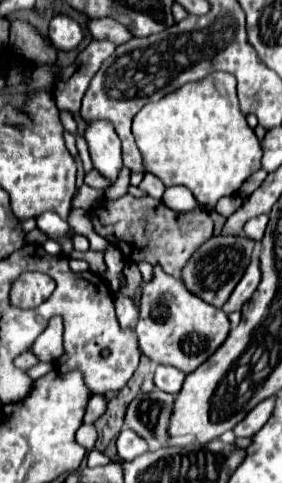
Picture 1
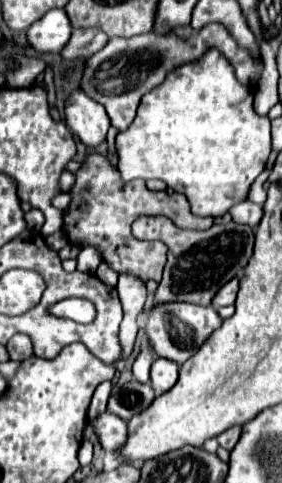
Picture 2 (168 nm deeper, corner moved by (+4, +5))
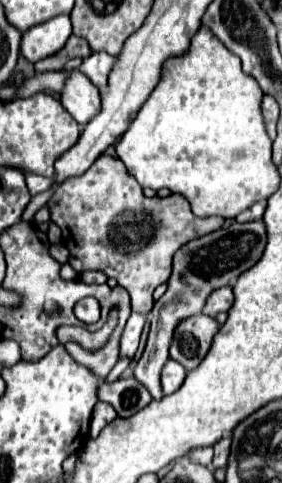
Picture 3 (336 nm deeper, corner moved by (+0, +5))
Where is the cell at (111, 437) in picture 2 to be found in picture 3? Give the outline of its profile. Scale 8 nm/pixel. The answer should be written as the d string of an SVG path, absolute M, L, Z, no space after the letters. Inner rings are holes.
M97 402L97 404L95 404L95 410L93 410L93 416L91 416L89 436L91 436L91 438L97 438L99 432L101 432L111 420L115 420L115 418L117 418L117 414L115 414L115 410L113 410L111 404L107 404L107 402Z

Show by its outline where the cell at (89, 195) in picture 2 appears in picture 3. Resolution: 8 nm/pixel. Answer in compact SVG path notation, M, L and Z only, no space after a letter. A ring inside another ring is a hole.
M103 154L95 160L95 166L91 166L83 176L65 180L59 190L53 192L51 200L47 202L51 220L61 228L63 232L63 244L69 250L69 264L75 272L83 270L99 270L109 278L115 278L129 294L133 312L147 314L153 308L153 292L159 284L167 282L171 276L171 256L185 246L187 242L201 238L203 234L211 234L219 230L225 222L225 218L211 216L211 218L199 218L191 212L189 202L179 196L171 194L167 198L147 198L143 196L143 190L131 174L127 174L125 164L117 156Z

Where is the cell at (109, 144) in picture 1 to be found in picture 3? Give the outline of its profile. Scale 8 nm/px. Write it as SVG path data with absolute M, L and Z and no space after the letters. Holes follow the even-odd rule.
M71 70L69 74L71 78L67 78L65 90L61 92L61 104L79 124L87 124L101 110L99 90L85 74L79 74L77 70Z

